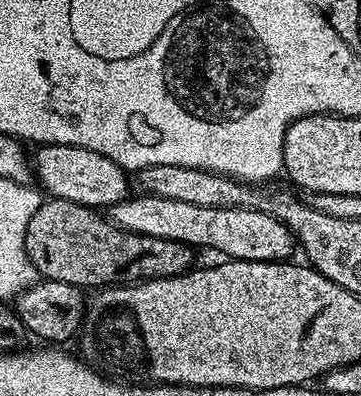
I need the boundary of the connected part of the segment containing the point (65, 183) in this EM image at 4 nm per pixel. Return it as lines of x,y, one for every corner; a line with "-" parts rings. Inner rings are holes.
43,144
35,152
38,153
32,156
32,172
42,183
41,191
47,197
76,202
95,210
108,210
111,205
131,195
132,180
126,177
129,176
127,169
104,154
96,154
96,150
67,144

